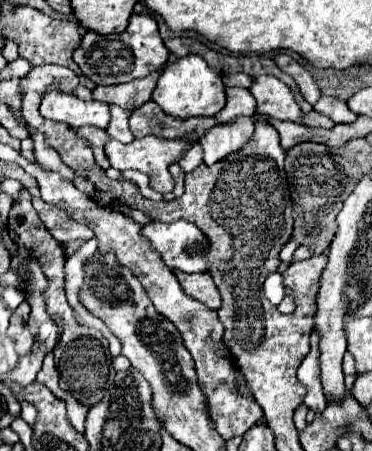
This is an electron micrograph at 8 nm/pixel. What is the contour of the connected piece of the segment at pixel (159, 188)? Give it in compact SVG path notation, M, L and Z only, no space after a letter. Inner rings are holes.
M147 136L147 138L141 138L141 140L135 138L131 144L111 140L105 146L105 154L107 154L113 168L117 168L117 170L139 170L139 172L149 176L149 186L155 192L167 194L167 192L173 192L173 188L175 188L175 182L169 174L169 166L179 162L179 158L183 156L183 152L187 152L189 146L191 144L187 144L187 140L161 140L157 136Z

